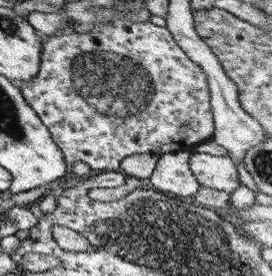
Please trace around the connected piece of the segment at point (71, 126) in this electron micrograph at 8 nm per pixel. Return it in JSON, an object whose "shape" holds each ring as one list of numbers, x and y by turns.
{"shape":[[117,19,114,23,101,22,99,25,91,27,91,29,91,31,85,33,55,33,47,36,43,44,41,44,39,69,36,76,18,85,22,98,37,114,41,123,45,125,53,143,57,144,61,156,65,160,65,166,71,167,73,163,81,161,81,163,87,164,91,170,117,173,120,172,119,161,129,157,129,155,153,154,159,157,173,152,191,151,194,145,213,137,213,118,206,75,196,63,193,63,181,51,180,47,177,47,172,35,165,26,154,25,149,20,135,23,131,20]]}

